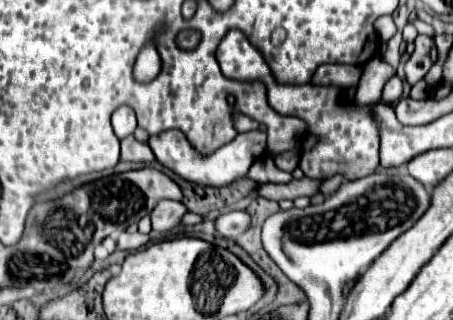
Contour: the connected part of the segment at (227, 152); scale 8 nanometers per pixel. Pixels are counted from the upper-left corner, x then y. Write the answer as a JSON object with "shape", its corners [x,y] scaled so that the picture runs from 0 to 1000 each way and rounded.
{"shape":[[[572,403],[525,419],[525,428],[512,447],[486,459],[481,472],[472,472],[455,491],[446,491],[428,459],[419,459],[419,447],[415,447],[415,434],[406,428],[402,409],[358,409],[349,422],[336,422],[327,453],[340,472],[344,497],[362,522],[380,528],[389,547],[397,547],[415,566],[433,566],[433,572],[446,572],[446,578],[472,578],[472,584],[503,578],[503,572],[539,553],[547,541],[552,516],[561,509],[561,497],[574,491],[578,478],[592,475],[589,419]]]}

